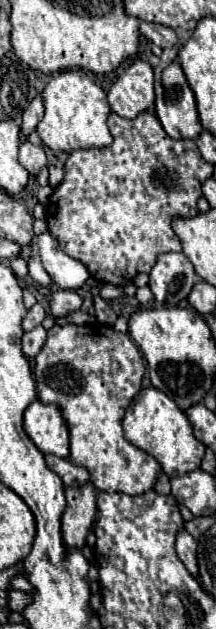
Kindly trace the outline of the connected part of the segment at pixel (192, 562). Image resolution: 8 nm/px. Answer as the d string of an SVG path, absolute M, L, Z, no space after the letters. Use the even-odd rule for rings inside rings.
M180 531L178 537L176 537L176 553L180 557L180 561L186 565L188 573L198 579L198 565L196 565L196 539L186 533L186 531Z

